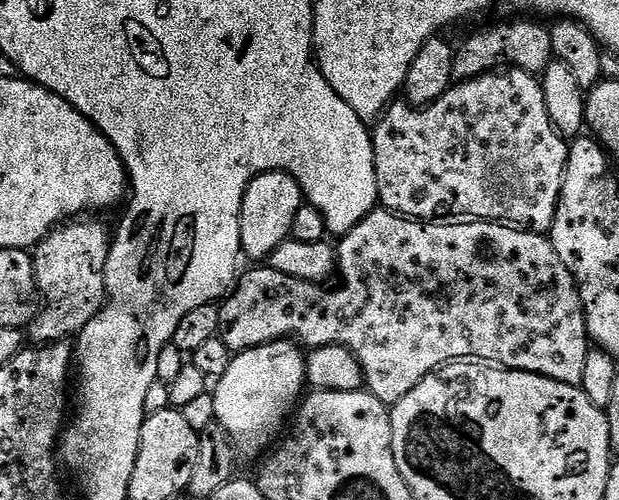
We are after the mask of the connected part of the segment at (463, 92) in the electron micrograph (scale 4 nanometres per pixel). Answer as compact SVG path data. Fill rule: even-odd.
M507 67L506 72L495 71L493 74L477 76L474 80L455 83L436 102L425 106L415 106L409 102L391 103L390 107L377 117L372 128L374 137L374 165L376 166L376 186L378 187L378 204L387 212L397 212L399 216L409 216L412 220L423 222L450 222L455 218L471 220L493 220L521 228L527 232L549 233L556 218L556 206L562 193L564 170L568 162L570 144L567 137L561 136L548 118L548 106L544 103L542 81L535 73L525 72L519 68Z

